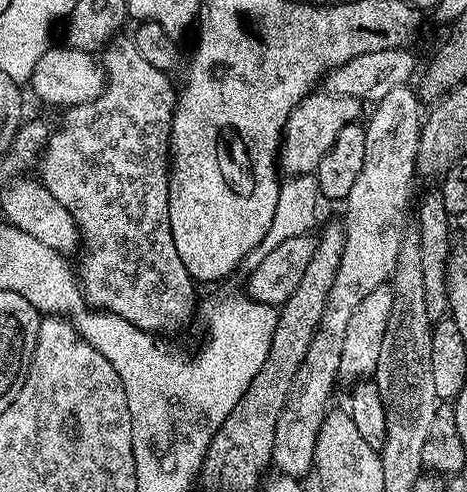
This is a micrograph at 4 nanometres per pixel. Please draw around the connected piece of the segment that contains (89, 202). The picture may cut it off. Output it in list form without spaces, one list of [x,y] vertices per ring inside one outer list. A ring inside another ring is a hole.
[[[123,37],[112,38],[102,51],[103,93],[91,102],[62,111],[63,123],[48,137],[37,171],[43,186],[53,192],[79,226],[87,255],[77,266],[77,277],[88,306],[108,310],[142,330],[163,332],[159,330],[175,330],[194,316],[197,289],[195,279],[177,256],[169,224],[169,139],[177,90],[167,79],[168,71],[149,64],[137,52],[134,41]]]

